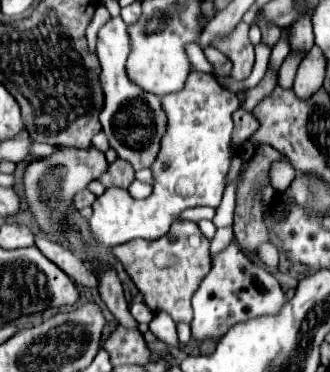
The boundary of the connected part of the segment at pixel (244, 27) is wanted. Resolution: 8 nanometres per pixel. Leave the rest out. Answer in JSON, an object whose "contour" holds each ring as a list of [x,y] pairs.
{"contour":[[[240,22],[238,28],[228,36],[228,40],[226,38],[216,40],[214,44],[220,52],[224,52],[232,60],[232,64],[234,64],[232,78],[242,80],[252,72],[252,62],[254,62],[252,50],[254,50],[254,46],[248,38],[248,24],[246,22]]]}

